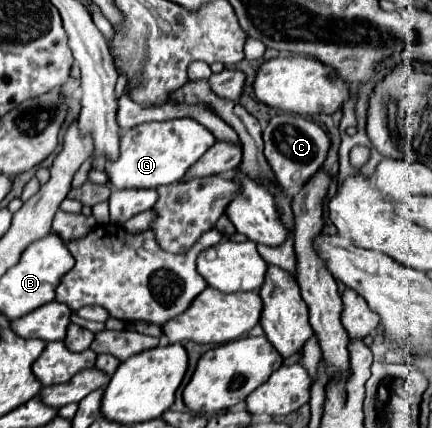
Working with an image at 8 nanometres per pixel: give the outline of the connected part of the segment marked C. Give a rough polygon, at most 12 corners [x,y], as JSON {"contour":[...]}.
{"contour":[[271,117],[263,153],[295,195],[321,169],[329,137],[315,121]]}

